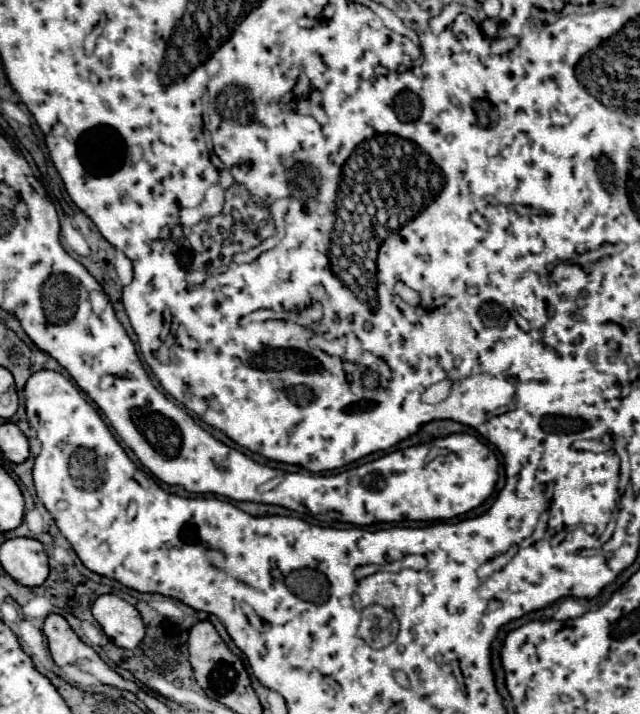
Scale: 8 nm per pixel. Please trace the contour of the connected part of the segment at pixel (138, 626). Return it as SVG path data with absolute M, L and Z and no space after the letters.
M102 595L92 607L94 619L102 625L106 635L124 649L136 649L144 637L144 623L134 605L116 597Z

